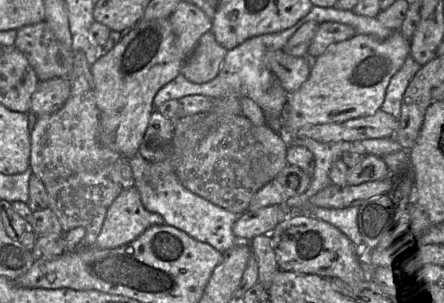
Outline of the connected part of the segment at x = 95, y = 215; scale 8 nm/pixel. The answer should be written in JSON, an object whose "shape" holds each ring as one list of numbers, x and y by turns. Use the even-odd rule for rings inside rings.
{"shape":[[119,157,97,172,82,172,44,185,48,194,48,207,57,216,64,234,76,227,83,227,86,231,83,247,92,247,96,244,108,208,121,192,135,186,135,180,128,158]]}

